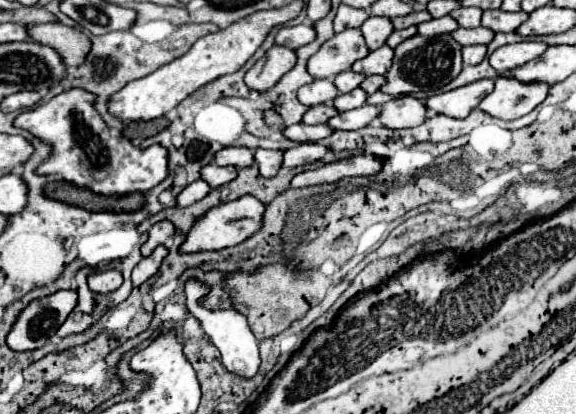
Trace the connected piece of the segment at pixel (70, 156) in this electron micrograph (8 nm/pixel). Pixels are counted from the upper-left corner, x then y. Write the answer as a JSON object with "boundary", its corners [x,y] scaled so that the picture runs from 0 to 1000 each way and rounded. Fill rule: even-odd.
{"boundary":[[[122,215],[28,283],[28,307],[52,316],[94,355],[94,374],[73,394],[63,418],[104,423],[111,437],[135,452],[153,452],[174,471],[219,471],[236,461],[253,466],[281,442],[292,428],[292,365],[281,350],[247,360],[215,326],[194,331],[191,307],[181,297],[163,249],[167,229],[156,220]],[[128,287],[135,312],[128,307]]]}

